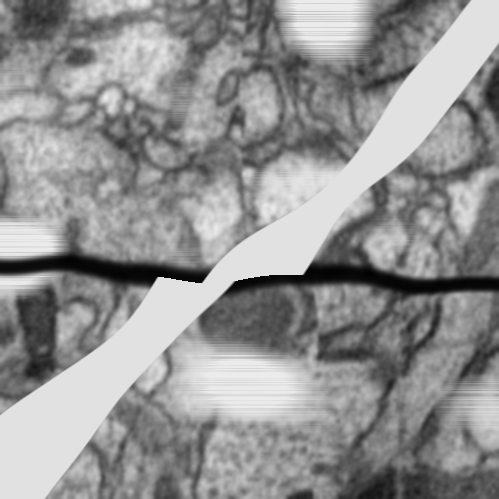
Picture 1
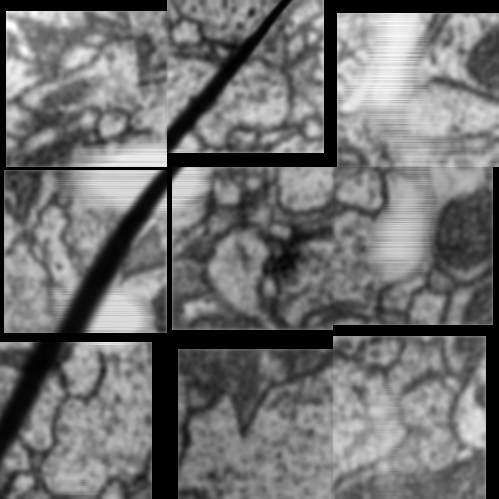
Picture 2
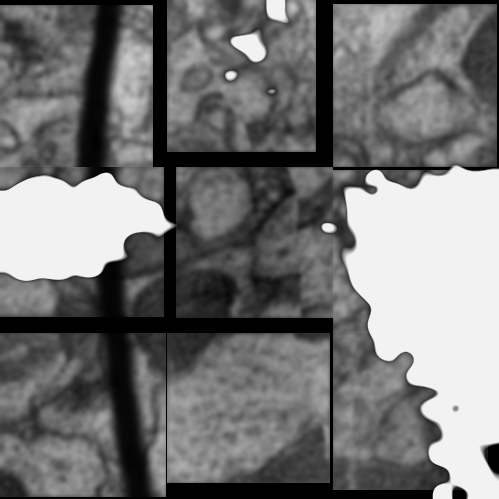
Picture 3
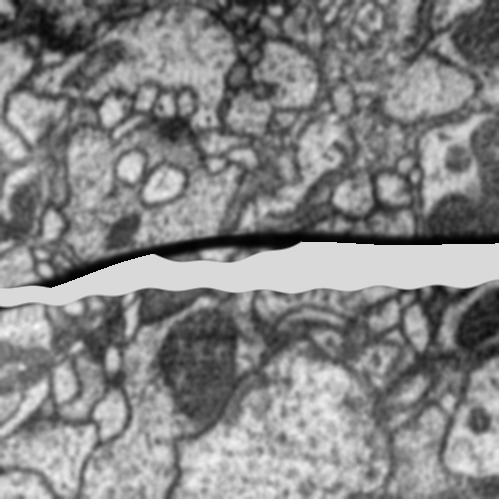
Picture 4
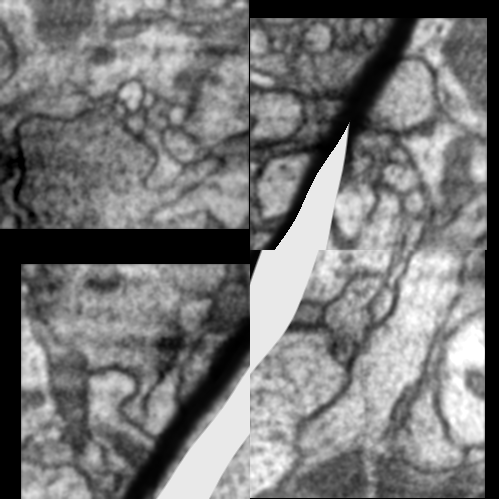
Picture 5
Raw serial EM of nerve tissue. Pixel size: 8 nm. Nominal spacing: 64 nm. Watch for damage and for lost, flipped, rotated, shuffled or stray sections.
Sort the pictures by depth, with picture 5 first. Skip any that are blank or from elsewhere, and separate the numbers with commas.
5, 1, 3, 4, 2

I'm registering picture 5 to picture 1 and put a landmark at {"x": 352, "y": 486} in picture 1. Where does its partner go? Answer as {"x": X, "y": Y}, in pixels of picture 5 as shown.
{"x": 310, "y": 455}

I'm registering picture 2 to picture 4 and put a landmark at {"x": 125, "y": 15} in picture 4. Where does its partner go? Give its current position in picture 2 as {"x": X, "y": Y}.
{"x": 122, "y": 44}

